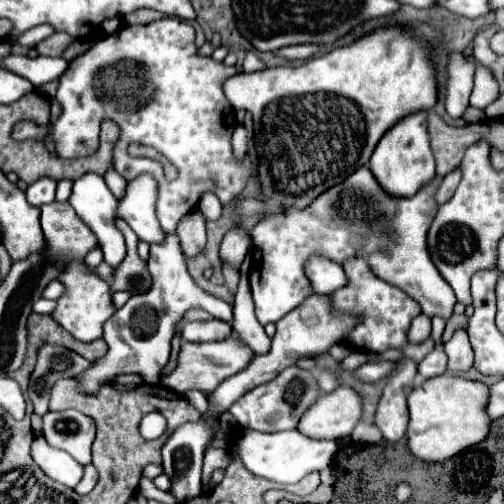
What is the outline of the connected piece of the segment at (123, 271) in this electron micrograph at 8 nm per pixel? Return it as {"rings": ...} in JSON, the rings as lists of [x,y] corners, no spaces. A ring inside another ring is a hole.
{"rings":[[[118,218],[118,228],[120,228],[120,232],[126,238],[128,254],[122,260],[122,264],[114,270],[112,290],[114,288],[132,288],[132,294],[144,292],[144,288],[148,288],[148,284],[150,284],[150,272],[148,272],[146,264],[136,254],[138,236],[132,232],[132,228],[128,224],[124,224],[122,218]]]}

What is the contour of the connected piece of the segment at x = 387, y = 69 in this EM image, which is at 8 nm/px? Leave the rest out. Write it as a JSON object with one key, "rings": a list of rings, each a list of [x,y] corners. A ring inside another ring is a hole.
{"rings":[[[426,24],[414,26],[410,30],[398,30],[398,28],[380,28],[372,34],[366,34],[362,38],[358,38],[356,42],[336,48],[320,58],[308,60],[306,64],[298,66],[298,68],[290,68],[290,66],[276,66],[276,68],[266,68],[266,70],[258,70],[258,72],[250,72],[250,74],[234,74],[224,82],[224,94],[226,100],[230,102],[230,106],[234,110],[248,110],[254,116],[254,146],[256,146],[256,156],[258,156],[258,180],[262,186],[262,194],[264,198],[268,198],[270,204],[276,206],[284,206],[284,208],[308,208],[322,192],[326,192],[328,188],[340,184],[344,178],[348,178],[352,172],[356,172],[358,168],[362,168],[364,164],[368,164],[378,140],[402,118],[414,114],[414,112],[422,112],[422,110],[432,110],[436,104],[436,80],[434,80],[434,68],[428,60],[426,54],[426,40],[438,40],[440,36],[428,28]]]}

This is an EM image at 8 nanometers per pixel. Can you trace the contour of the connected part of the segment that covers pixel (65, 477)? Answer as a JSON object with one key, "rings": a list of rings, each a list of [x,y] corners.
{"rings":[[[44,437],[34,438],[31,444],[31,455],[48,478],[52,478],[68,488],[74,488],[78,484],[78,480],[82,478],[82,466],[66,452],[52,450],[46,444]]]}

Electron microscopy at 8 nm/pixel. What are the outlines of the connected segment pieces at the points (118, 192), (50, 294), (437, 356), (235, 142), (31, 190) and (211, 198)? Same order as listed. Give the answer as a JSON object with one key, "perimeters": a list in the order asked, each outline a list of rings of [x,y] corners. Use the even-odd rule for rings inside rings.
{"perimeters":[[[[112,170],[108,176],[104,176],[104,180],[106,180],[108,188],[112,190],[112,194],[114,194],[118,200],[122,200],[124,194],[126,194],[126,184],[128,184],[128,182],[126,182],[116,170]]],[[[53,280],[43,290],[42,298],[57,300],[60,296],[62,296],[64,290],[64,285],[60,281]]],[[[434,348],[420,364],[418,364],[418,374],[428,380],[434,376],[440,376],[446,372],[446,356],[442,348]]],[[[242,124],[235,127],[231,138],[234,155],[242,159],[248,151],[247,131]]],[[[42,178],[34,184],[28,186],[26,190],[26,198],[32,206],[40,208],[44,204],[50,204],[54,202],[54,192],[56,192],[56,180],[48,180],[48,178]]],[[[207,192],[202,196],[198,208],[202,212],[206,221],[215,221],[222,214],[222,204],[219,199],[210,192]]]]}

